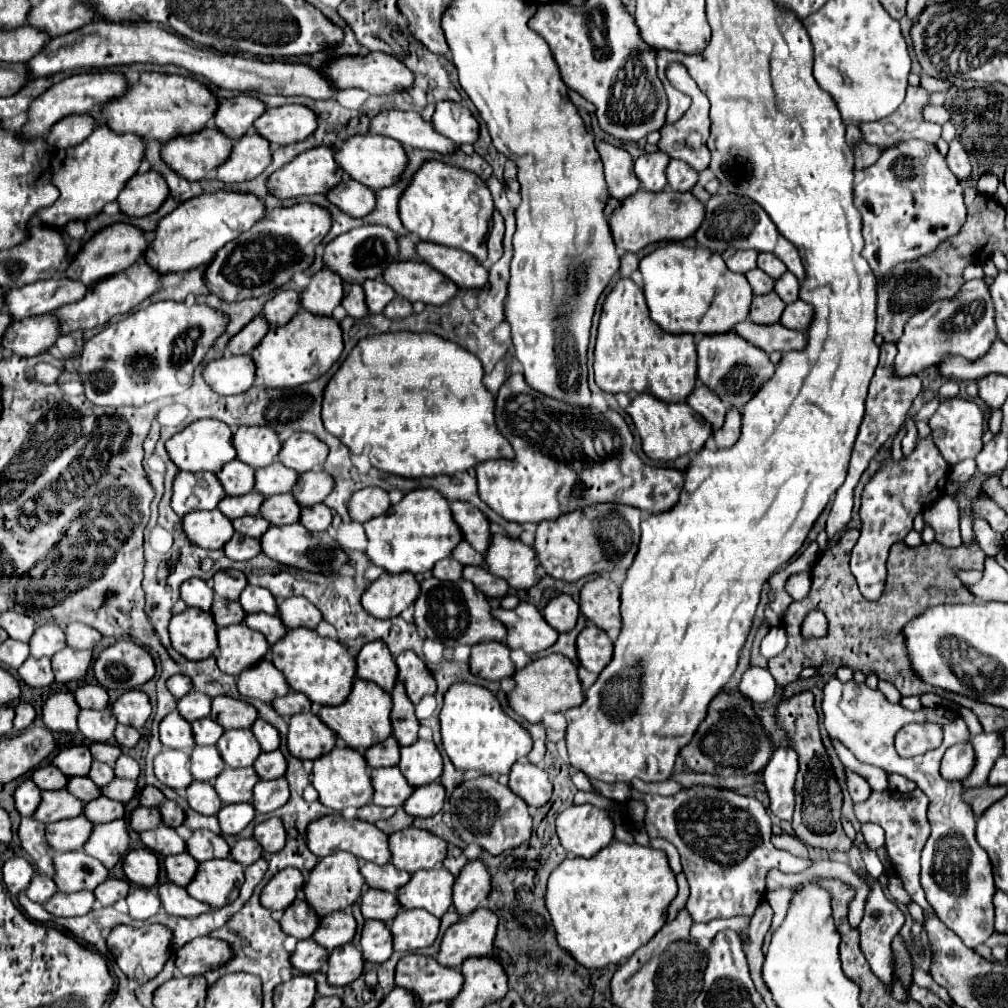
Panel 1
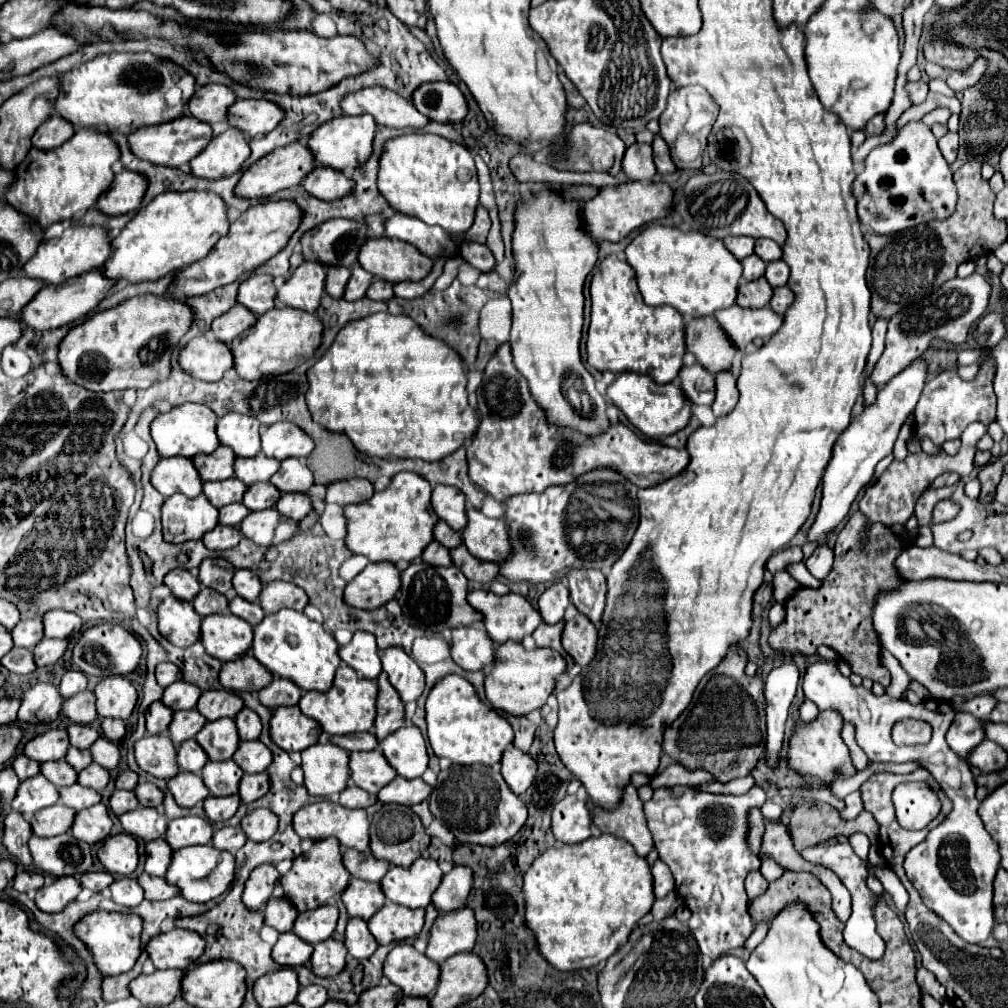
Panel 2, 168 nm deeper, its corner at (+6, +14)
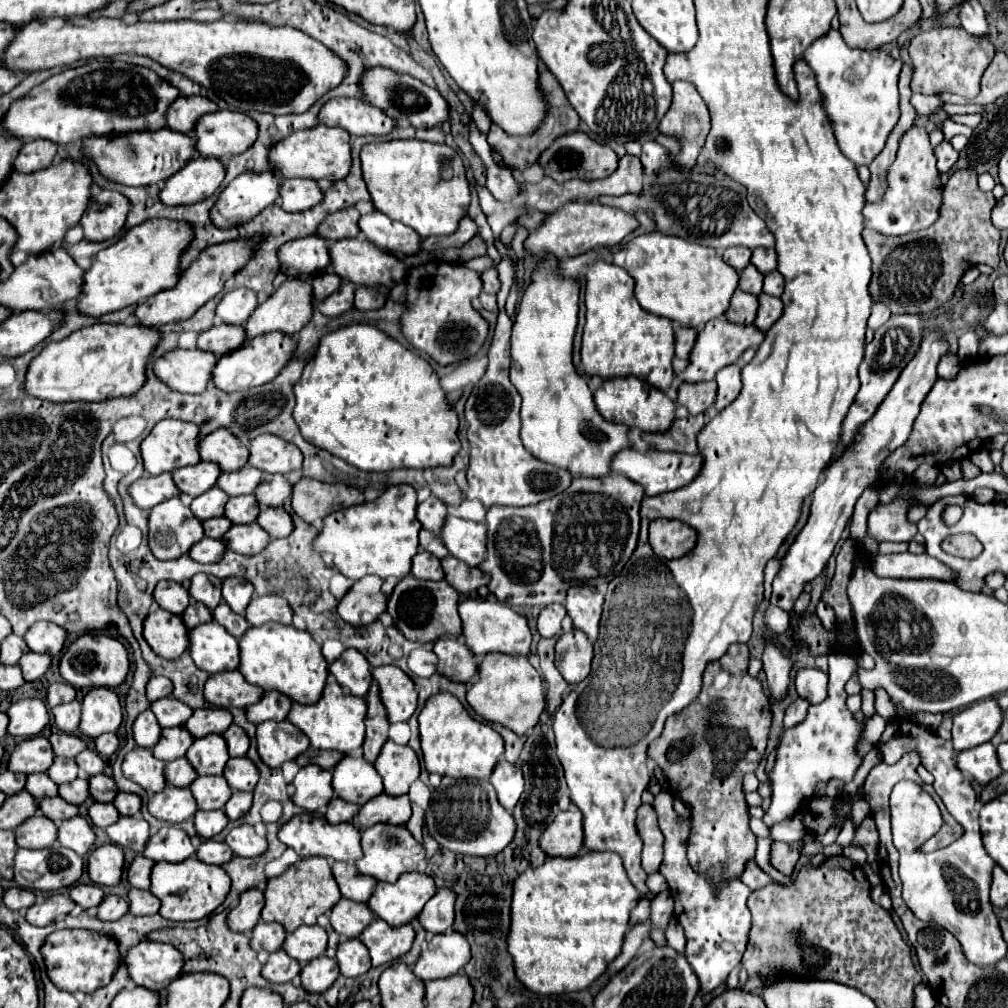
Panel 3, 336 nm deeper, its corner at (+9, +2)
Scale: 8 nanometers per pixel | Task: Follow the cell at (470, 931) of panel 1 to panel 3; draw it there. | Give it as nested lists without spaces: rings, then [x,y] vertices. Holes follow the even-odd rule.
[[[458,932],[436,934],[420,954],[420,960],[414,966],[414,974],[422,982],[448,978],[452,974],[458,974],[468,964],[468,960],[470,948],[464,936],[460,936]]]

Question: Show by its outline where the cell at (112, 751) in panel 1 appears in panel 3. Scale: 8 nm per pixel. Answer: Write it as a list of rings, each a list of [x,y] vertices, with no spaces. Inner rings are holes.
[[[56,732],[50,738],[54,756],[64,756],[64,758],[74,758],[78,756],[82,750],[86,750],[86,742],[76,736],[76,734],[64,734],[64,732]]]

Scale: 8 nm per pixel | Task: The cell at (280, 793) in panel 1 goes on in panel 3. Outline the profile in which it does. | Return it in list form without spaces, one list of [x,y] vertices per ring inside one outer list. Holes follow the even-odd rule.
[[[234,792],[224,806],[224,812],[230,820],[238,820],[248,812],[250,806],[252,806],[252,794],[250,792]]]

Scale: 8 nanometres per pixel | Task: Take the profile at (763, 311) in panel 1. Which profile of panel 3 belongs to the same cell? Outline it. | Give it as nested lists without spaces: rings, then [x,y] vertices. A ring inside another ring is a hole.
[[[736,290],[730,302],[730,308],[724,312],[726,320],[736,322],[736,324],[752,324],[756,318],[756,308],[758,308],[758,298]]]

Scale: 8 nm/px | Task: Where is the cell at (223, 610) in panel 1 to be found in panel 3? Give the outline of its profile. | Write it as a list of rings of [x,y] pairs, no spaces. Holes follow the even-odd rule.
[[[192,602],[184,612],[182,612],[182,620],[186,624],[188,630],[200,626],[200,624],[206,624],[212,620],[212,612],[208,608],[204,608],[204,604],[200,602]]]

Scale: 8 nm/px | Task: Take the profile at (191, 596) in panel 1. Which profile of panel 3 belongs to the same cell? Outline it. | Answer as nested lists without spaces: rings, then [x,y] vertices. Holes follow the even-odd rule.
[[[158,582],[154,588],[154,600],[162,610],[180,614],[190,604],[190,594],[178,582]]]

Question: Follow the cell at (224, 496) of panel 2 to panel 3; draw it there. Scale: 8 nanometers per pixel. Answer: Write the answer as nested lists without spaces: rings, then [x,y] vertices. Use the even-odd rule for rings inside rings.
[[[214,486],[206,490],[202,496],[194,498],[190,504],[190,510],[198,520],[208,520],[214,516],[222,516],[226,502],[228,502],[228,496],[224,496],[224,492],[220,492],[220,488]]]

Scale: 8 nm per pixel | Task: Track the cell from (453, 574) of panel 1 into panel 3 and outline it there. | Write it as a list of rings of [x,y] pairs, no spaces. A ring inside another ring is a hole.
[[[420,550],[412,558],[412,574],[422,580],[442,580],[444,578],[444,570],[440,566],[440,560],[424,550]]]

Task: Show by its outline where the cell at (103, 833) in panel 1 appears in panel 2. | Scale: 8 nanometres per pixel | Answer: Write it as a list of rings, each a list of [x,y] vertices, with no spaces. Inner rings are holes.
[[[101,802],[91,808],[85,808],[83,812],[77,812],[71,832],[77,840],[83,840],[87,844],[99,844],[111,834],[111,828],[113,820],[109,816],[109,808]]]

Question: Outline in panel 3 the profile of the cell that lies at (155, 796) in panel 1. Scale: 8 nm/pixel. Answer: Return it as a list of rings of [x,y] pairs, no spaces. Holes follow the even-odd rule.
[[[96,774],[96,776],[88,776],[88,792],[90,798],[94,798],[96,802],[112,802],[112,796],[116,796],[118,786],[110,776]]]

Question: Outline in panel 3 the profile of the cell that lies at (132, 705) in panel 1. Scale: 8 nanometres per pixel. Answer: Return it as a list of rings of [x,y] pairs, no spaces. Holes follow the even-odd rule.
[[[92,688],[82,698],[82,718],[78,730],[84,736],[96,738],[104,732],[116,732],[122,722],[122,706],[114,690]]]

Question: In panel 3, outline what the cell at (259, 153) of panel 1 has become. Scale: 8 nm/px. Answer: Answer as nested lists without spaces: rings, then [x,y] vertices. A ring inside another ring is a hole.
[[[202,156],[192,158],[180,172],[164,182],[158,200],[164,206],[196,204],[212,196],[224,180],[224,164],[220,160],[204,160]]]

